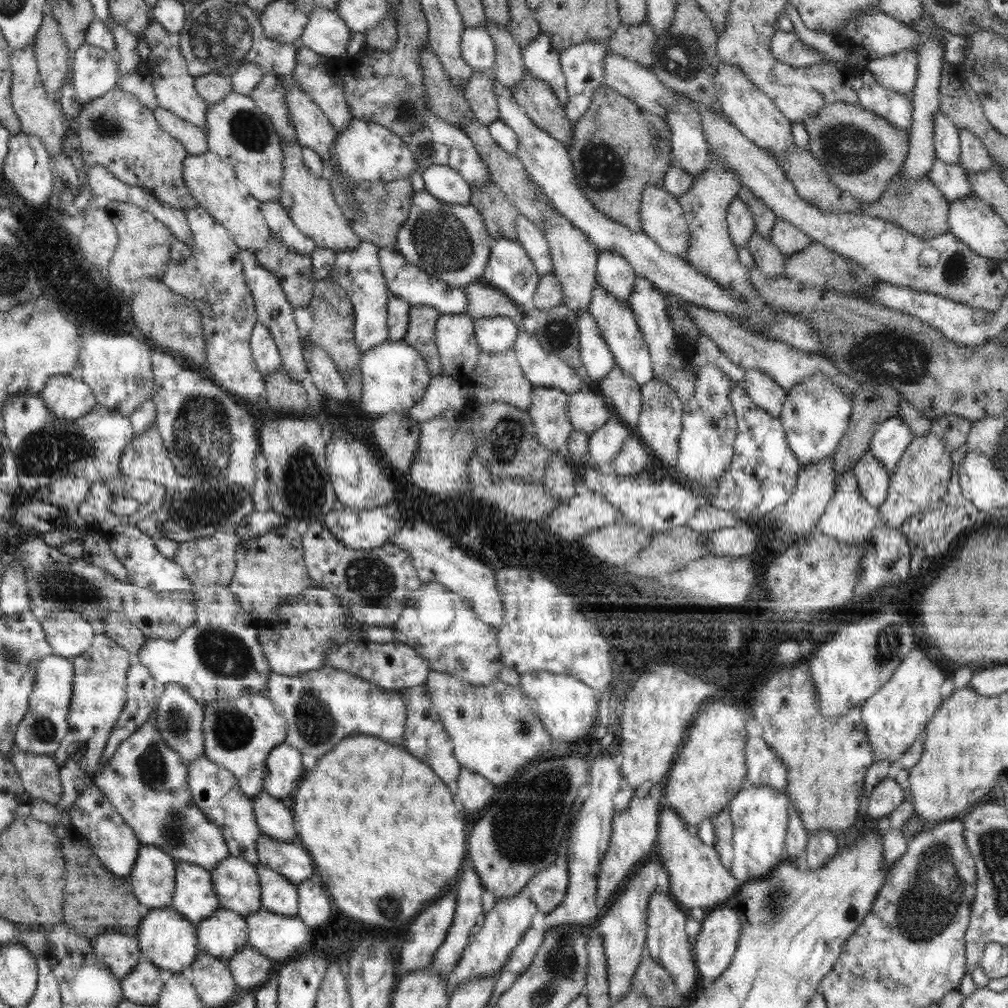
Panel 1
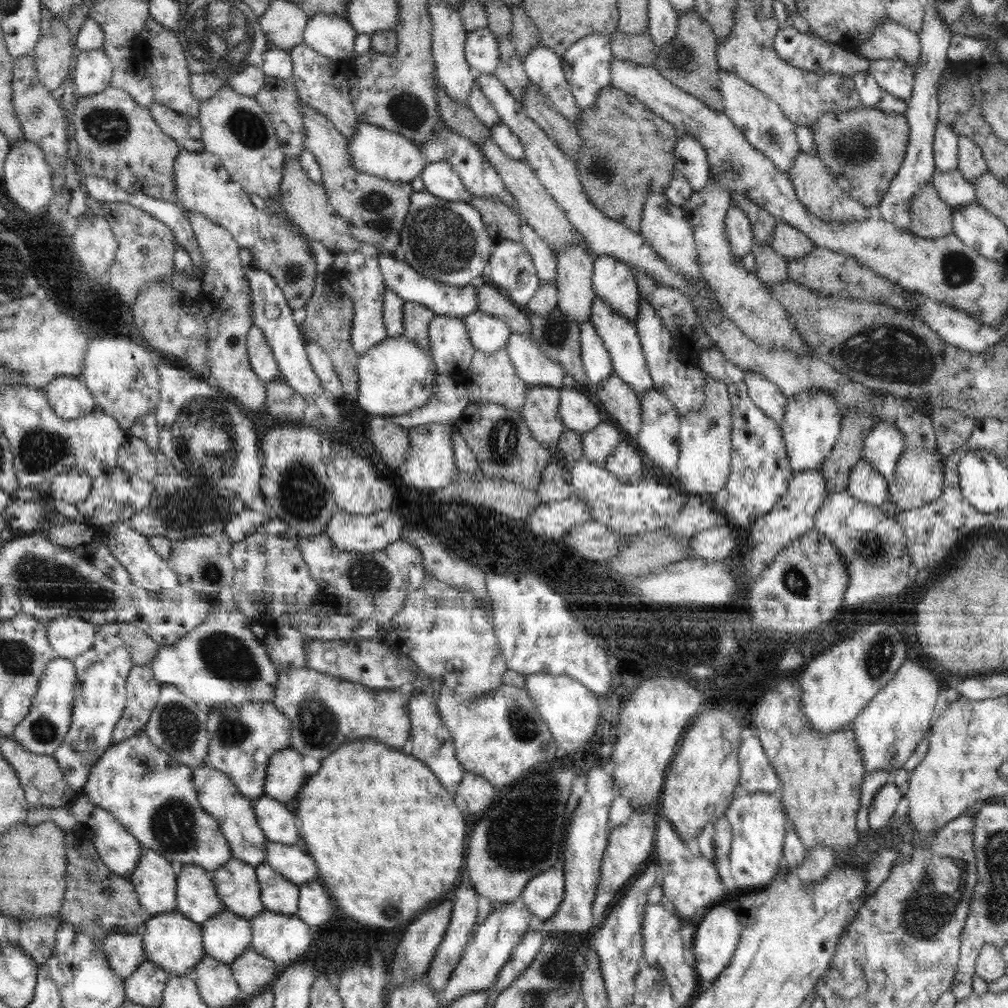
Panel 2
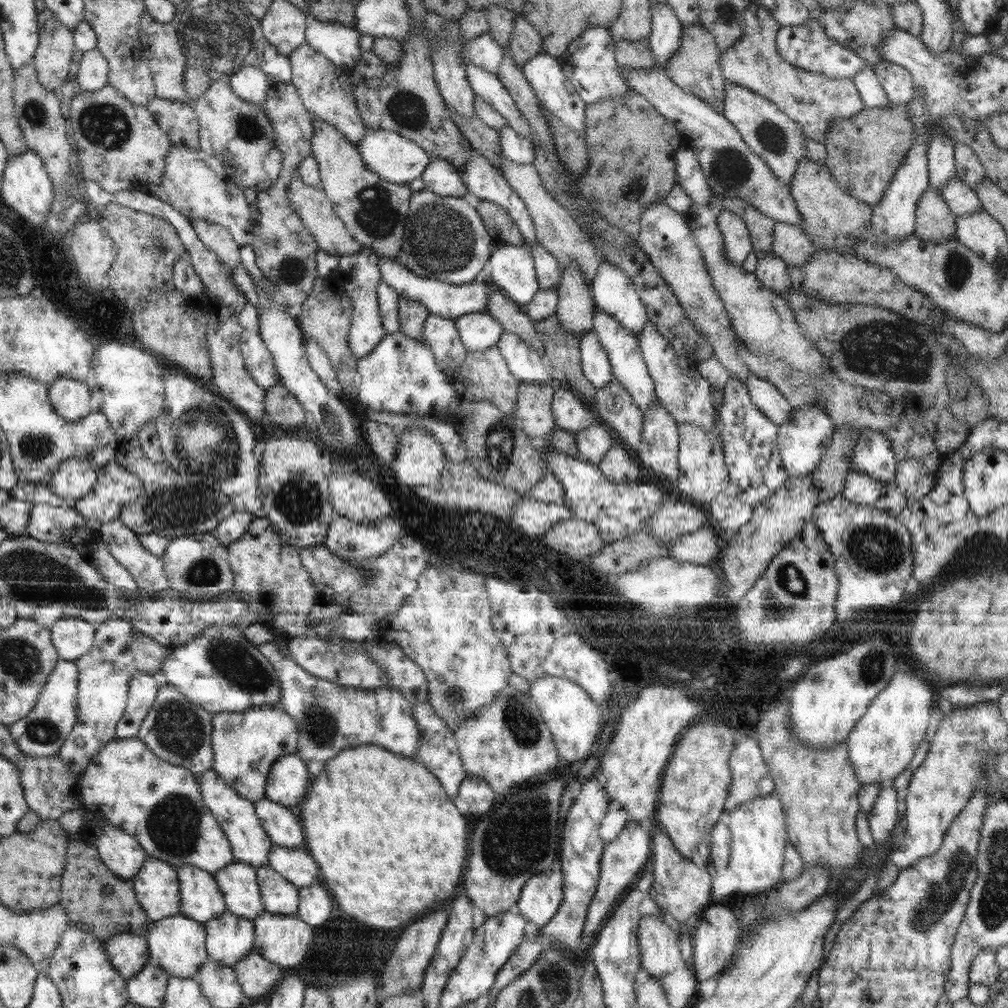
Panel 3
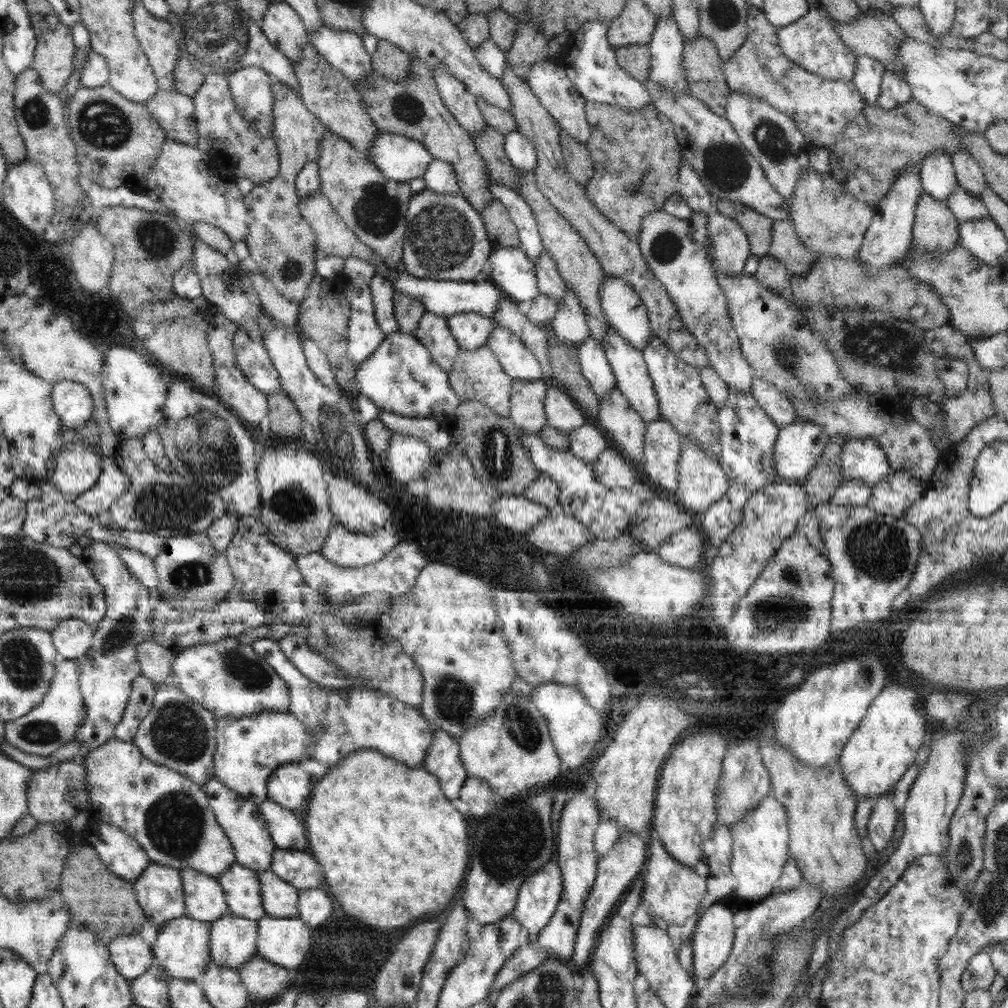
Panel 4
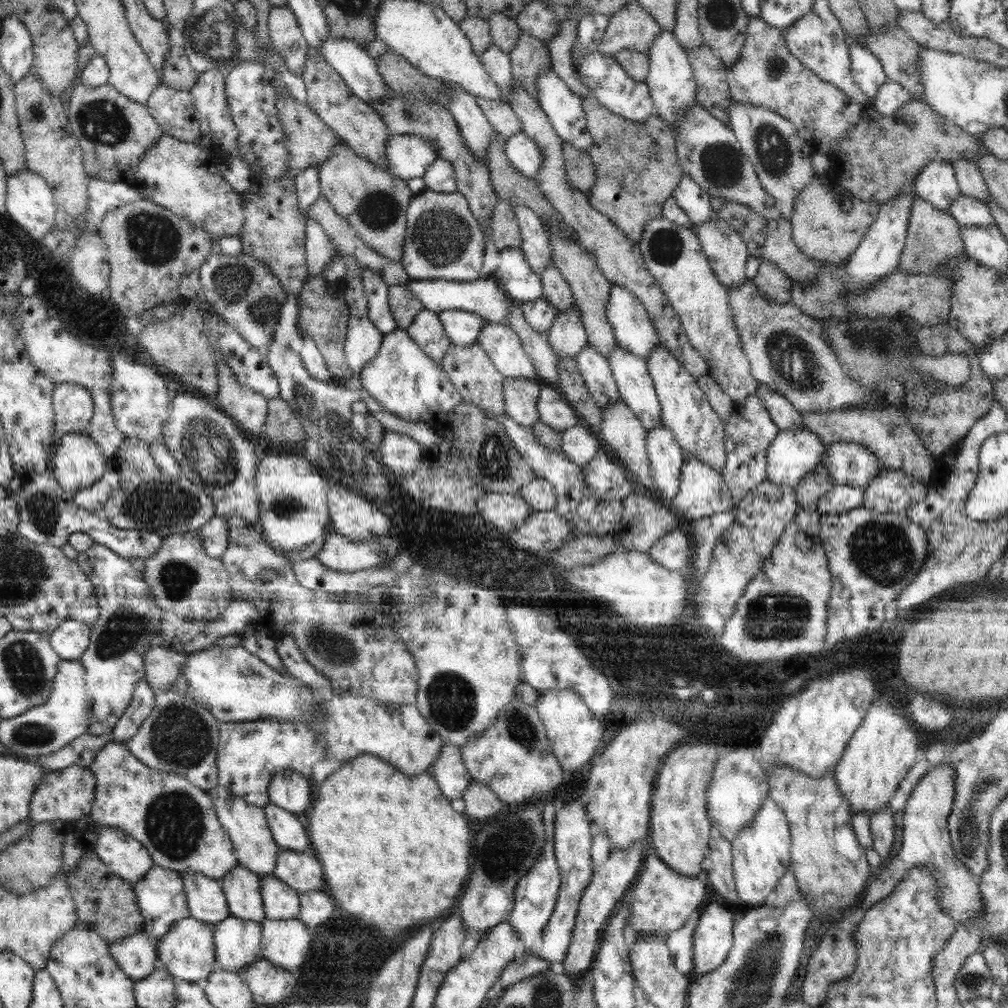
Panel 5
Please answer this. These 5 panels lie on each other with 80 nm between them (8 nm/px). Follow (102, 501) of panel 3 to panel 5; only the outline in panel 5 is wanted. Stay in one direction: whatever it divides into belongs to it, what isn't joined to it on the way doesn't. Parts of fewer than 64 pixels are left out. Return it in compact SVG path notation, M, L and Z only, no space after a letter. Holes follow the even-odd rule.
M111 465L98 482L88 488L80 489L74 494L73 501L88 512L94 513L96 510L100 510L119 487L120 477L120 473Z

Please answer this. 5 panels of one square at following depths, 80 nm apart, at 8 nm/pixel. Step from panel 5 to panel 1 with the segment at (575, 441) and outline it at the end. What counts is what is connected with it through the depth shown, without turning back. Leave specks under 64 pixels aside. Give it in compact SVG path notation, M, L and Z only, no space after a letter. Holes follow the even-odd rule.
M617 414L612 416L593 433L589 433L588 450L593 462L611 462L620 452L624 441L634 432L620 419Z

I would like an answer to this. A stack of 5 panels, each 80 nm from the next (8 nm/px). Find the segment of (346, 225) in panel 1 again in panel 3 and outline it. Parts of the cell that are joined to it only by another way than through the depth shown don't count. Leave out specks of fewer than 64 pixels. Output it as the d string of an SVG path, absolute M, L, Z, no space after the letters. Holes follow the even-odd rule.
M297 170L293 172L289 184L288 200L290 200L290 206L294 208L298 218L303 220L308 232L314 236L317 245L324 252L340 257L358 254L363 249L364 246L356 242L356 239L348 232L342 219L334 213L332 204L326 197L325 192L321 188L304 184Z

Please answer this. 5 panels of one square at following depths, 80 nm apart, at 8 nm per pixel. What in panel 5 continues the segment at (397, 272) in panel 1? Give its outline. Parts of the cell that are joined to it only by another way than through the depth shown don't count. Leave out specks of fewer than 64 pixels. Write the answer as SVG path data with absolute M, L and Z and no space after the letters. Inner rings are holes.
M481 276L472 282L456 282L445 279L411 279L405 286L421 300L423 308L426 310L435 313L448 309L471 312L485 318L490 323L506 325L507 316L513 302L492 276Z

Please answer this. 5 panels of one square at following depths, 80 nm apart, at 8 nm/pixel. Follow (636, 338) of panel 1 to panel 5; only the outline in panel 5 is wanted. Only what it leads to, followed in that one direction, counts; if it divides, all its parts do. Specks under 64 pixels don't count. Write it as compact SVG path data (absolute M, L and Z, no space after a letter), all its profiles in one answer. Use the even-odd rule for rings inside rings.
M618 345L607 357L619 396L648 431L662 423L661 406L647 362Z

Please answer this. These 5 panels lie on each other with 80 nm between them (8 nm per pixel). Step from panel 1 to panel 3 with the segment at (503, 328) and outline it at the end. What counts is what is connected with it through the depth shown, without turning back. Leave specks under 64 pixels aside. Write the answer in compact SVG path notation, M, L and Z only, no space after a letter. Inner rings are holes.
M487 312L465 314L453 319L462 345L468 351L488 350L498 346L502 325Z

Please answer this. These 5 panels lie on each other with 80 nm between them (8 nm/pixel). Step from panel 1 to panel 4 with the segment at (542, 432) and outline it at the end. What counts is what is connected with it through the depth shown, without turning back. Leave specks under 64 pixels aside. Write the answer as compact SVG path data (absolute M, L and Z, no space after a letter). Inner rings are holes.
M513 379L508 417L522 431L534 435L548 425L543 409L547 390L547 385L540 379Z

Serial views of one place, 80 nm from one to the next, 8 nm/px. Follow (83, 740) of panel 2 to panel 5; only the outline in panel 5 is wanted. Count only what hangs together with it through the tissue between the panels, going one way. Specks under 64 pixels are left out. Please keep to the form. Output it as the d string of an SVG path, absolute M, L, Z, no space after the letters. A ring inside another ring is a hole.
M94 544L85 553L80 552L75 559L82 572L86 573L88 581L94 585L100 616L91 625L91 635L88 648L78 659L84 669L84 690L91 700L92 720L88 732L93 735L112 734L114 725L117 724L127 706L131 703L136 683L144 678L145 654L153 646L163 644L164 635L161 633L162 611L156 605L150 586L138 574L138 570L132 568L132 564L112 552L107 546Z

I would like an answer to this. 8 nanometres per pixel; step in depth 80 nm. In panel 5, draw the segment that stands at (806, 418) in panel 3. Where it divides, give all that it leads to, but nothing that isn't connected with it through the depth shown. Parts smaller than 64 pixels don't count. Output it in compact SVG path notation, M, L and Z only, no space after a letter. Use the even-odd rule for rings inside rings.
M807 428L782 430L766 451L767 480L774 484L799 486L823 458L826 445Z

